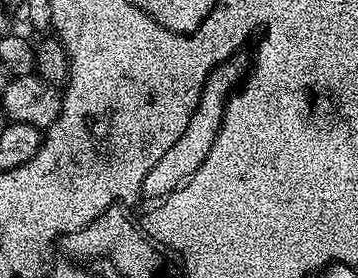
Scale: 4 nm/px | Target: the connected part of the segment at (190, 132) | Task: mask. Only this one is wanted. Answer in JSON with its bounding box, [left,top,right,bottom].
[141,61,240,197]

